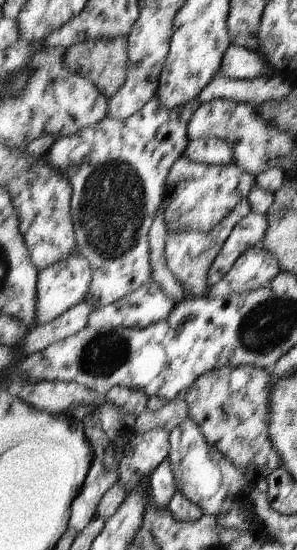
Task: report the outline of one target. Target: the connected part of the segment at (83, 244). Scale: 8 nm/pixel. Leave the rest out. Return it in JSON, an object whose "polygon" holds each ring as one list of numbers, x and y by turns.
{"polygon":[[157,94,136,114,124,121,108,116,101,124,79,131,70,137,59,137,48,152,47,159,61,172,68,172,73,183,73,218,77,226,78,252,91,262,94,270,93,288,88,303,93,309,111,306,124,296,149,284,153,276,150,268,148,228,152,228,160,206,168,191,168,175,188,147,187,128,201,102,198,98,180,107,167,108]]}

